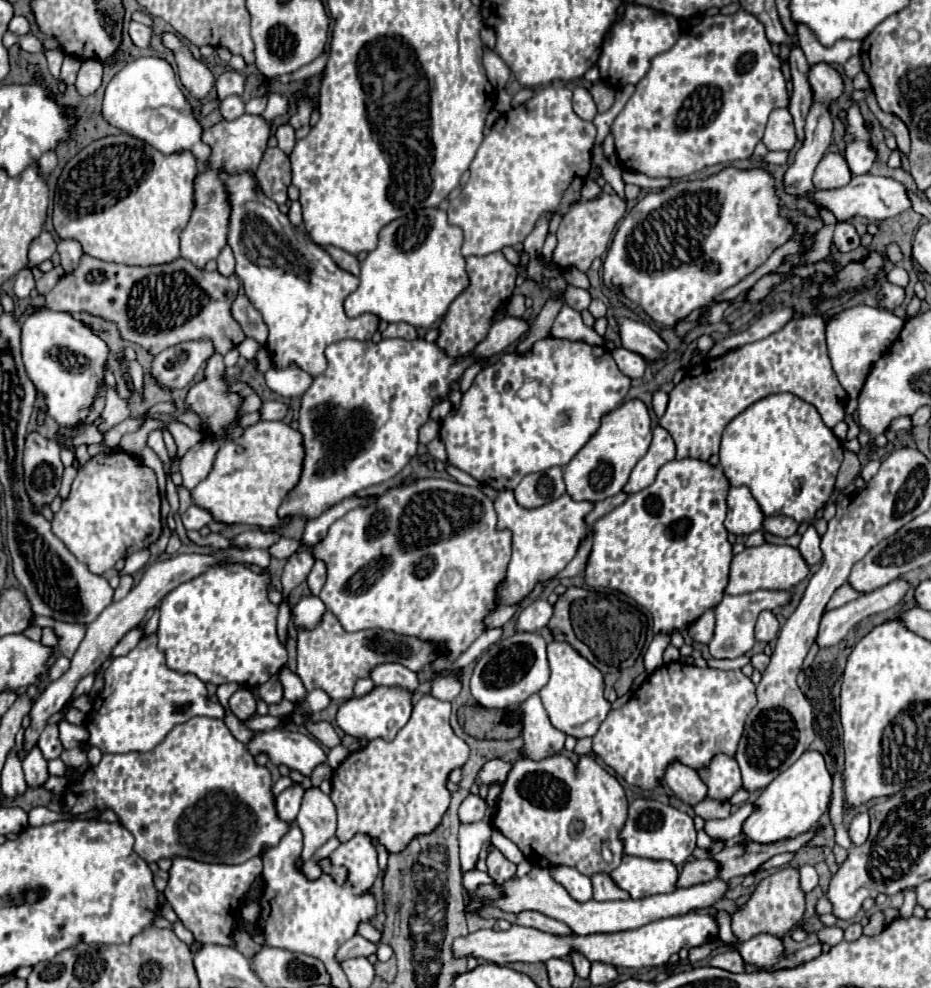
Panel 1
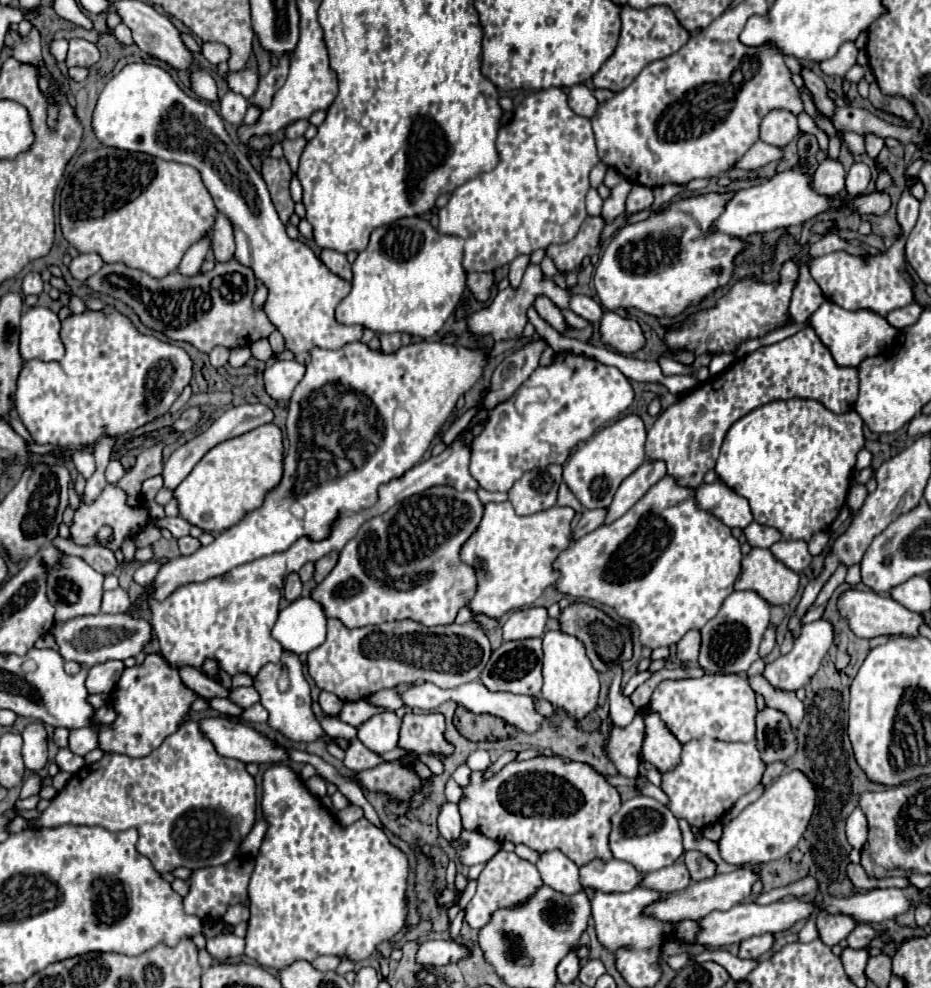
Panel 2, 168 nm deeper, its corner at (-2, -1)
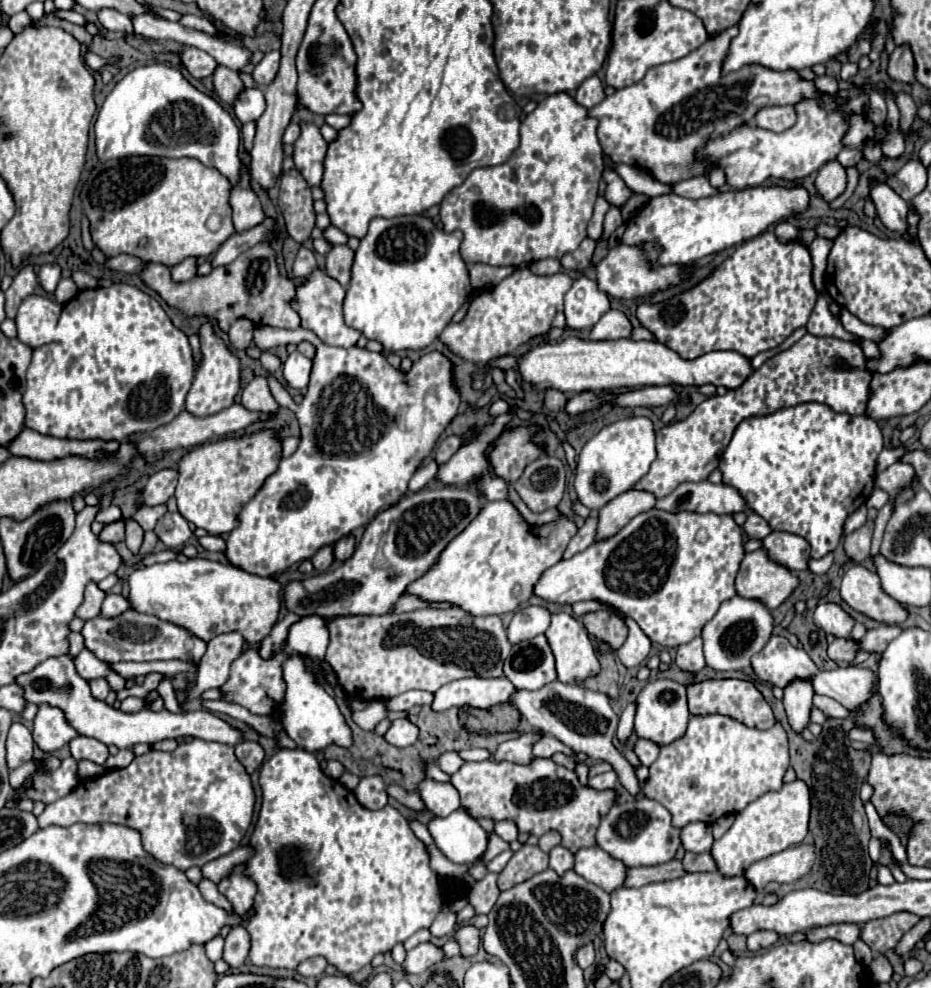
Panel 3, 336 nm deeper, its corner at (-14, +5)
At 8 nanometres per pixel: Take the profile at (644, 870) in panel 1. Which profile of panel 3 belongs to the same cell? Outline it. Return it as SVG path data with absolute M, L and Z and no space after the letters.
M597 846L583 848L577 850L573 856L575 856L573 872L583 876L587 882L601 886L605 892L613 892L623 886L627 868L623 866L623 862L611 858L601 848Z

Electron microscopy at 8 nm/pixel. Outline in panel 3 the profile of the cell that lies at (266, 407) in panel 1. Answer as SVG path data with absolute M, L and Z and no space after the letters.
M161 470L153 474L147 480L147 486L143 490L145 506L157 506L167 504L167 500L173 496L177 486L177 470Z

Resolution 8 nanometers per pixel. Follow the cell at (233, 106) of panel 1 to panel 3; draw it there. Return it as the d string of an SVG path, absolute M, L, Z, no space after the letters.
M247 88L239 94L235 102L235 116L245 124L245 122L255 122L265 110L265 98L263 92L257 88Z

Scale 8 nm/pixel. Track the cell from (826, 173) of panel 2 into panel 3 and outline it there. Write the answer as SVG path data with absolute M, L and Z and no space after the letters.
M837 160L827 162L817 172L817 178L815 178L815 190L825 202L831 202L839 194L843 194L845 184L847 184L847 174L845 174L845 168Z

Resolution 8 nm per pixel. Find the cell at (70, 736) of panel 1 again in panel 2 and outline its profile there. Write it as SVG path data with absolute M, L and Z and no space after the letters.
M75 728L69 732L69 750L85 756L97 748L97 734L91 728Z

